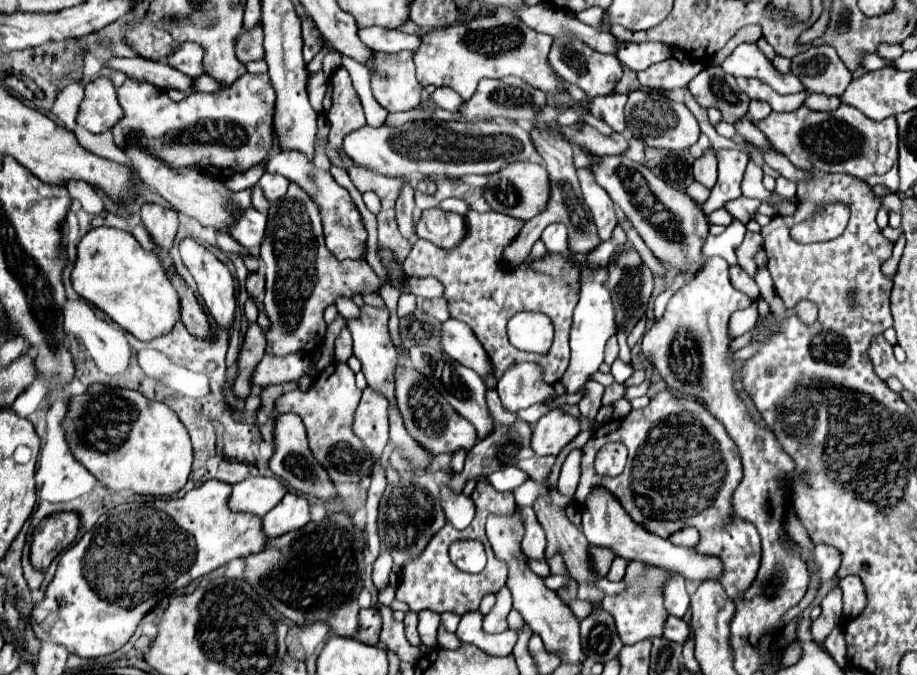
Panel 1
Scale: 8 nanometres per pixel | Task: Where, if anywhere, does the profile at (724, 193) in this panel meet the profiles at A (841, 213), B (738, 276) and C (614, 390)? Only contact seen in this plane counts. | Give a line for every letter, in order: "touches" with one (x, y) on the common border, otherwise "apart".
A: apart
B: apart
C: apart

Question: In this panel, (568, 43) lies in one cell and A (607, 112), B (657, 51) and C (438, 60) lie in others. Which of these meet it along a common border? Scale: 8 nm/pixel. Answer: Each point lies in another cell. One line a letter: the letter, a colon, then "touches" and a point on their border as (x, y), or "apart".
A: touches (600, 95)
B: touches (619, 59)
C: touches (549, 49)

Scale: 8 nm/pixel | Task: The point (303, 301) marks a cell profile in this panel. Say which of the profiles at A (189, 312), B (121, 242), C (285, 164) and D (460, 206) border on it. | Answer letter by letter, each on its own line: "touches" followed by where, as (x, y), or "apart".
A: apart
B: apart
C: touches (322, 224)
D: apart

